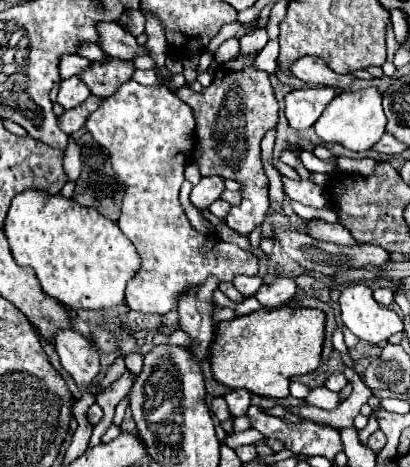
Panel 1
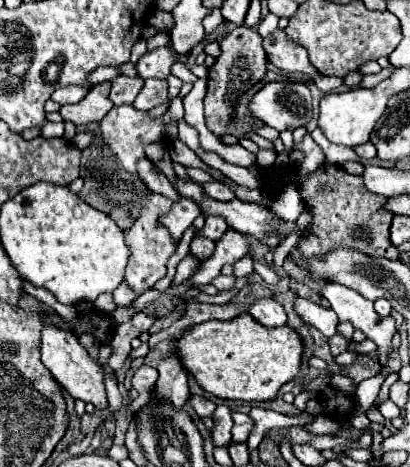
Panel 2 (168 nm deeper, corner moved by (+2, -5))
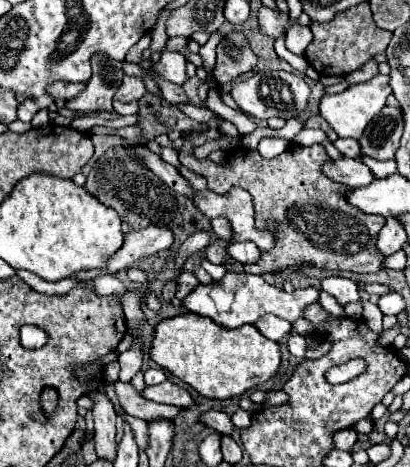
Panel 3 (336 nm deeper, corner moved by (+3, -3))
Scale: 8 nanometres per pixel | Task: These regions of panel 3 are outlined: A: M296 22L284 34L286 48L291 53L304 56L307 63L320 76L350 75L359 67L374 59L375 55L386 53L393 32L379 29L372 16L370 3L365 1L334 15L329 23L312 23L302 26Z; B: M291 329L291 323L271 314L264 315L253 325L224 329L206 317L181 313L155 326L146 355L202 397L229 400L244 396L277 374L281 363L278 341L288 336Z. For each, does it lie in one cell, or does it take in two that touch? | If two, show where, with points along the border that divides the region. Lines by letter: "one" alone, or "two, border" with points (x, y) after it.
A: two, border (310, 26), (312, 41), (306, 47), (304, 55)
B: two, border (255, 324), (254, 326), (260, 332), (277, 342)

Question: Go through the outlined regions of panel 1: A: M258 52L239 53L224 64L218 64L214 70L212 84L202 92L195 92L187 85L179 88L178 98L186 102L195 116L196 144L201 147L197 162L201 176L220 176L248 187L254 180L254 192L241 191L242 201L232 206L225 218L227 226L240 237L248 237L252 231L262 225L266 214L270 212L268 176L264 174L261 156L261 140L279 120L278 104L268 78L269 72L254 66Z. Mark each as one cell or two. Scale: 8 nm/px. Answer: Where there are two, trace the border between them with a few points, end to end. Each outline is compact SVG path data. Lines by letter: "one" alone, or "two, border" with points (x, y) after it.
A: one

